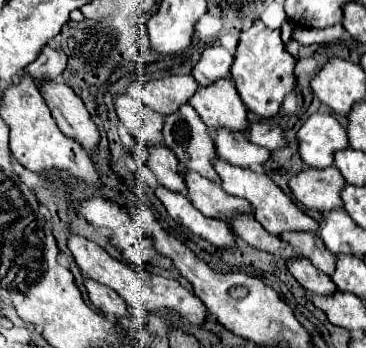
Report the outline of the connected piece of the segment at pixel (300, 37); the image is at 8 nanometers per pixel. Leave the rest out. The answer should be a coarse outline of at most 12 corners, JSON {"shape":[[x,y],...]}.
{"shape":[[342,24],[328,28],[300,28],[292,40],[308,44],[328,44],[342,38]]}

